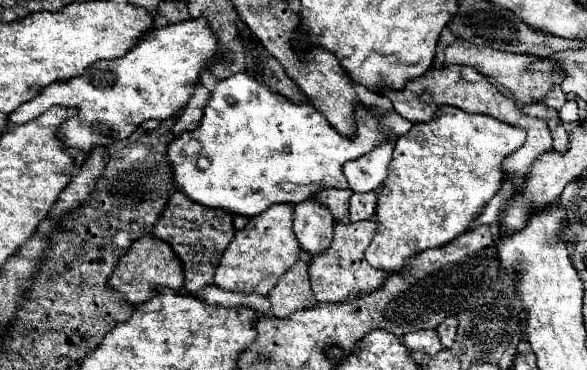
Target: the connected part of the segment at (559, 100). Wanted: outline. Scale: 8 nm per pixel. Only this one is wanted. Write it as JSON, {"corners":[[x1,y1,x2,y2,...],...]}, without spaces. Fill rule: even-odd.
{"corners":[[554,85,554,87,546,93,544,103,546,103,548,107,552,107,552,109,556,109,556,111,558,111,558,109,566,103,566,93,562,93,560,85]]}

